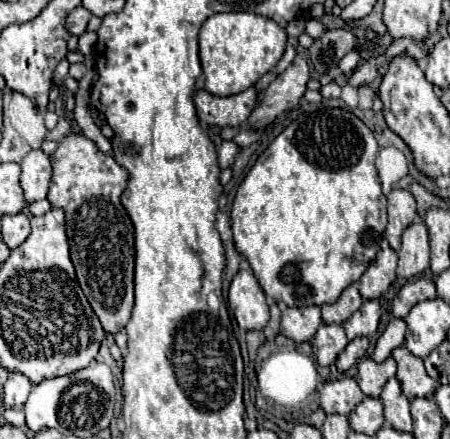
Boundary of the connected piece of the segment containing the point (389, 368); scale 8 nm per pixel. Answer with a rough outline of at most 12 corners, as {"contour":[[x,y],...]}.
{"contour":[[361,358],[357,384],[365,396],[379,398],[395,376],[395,360]]}

